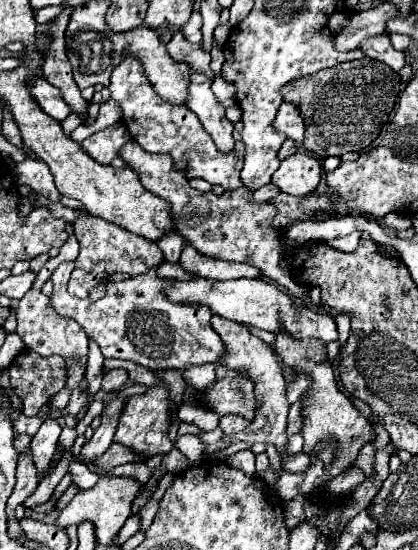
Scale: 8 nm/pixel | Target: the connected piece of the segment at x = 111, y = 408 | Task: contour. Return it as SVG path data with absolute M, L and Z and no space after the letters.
M114 399L106 405L104 415L102 415L102 423L94 431L94 437L82 445L80 453L76 455L78 461L84 461L86 465L92 465L94 459L100 457L110 447L114 431L116 431L116 417L120 415L122 407L124 407L124 399Z

